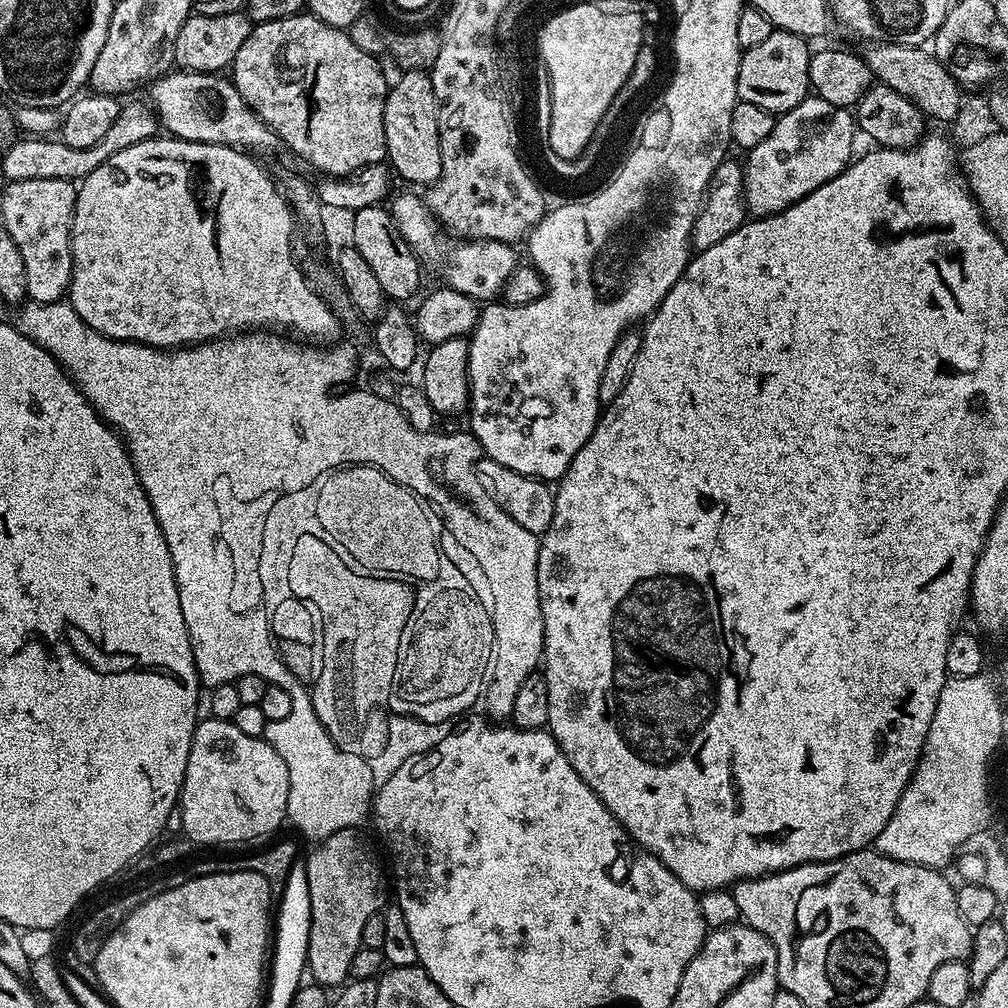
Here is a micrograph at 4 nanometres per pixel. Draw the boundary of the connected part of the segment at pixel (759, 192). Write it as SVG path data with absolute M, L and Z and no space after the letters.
M812 94L808 99L794 106L794 110L783 113L777 119L774 130L770 130L766 142L747 149L748 161L743 161L744 170L744 206L753 217L772 216L775 212L784 212L794 202L806 198L818 186L830 182L839 172L843 172L853 159L852 132L854 133L854 116L849 109L839 108Z

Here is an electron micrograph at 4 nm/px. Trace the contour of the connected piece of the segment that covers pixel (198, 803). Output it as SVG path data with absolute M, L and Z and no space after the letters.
M201 719L194 730L184 784L180 788L178 816L180 812L183 835L196 846L240 844L243 840L256 840L259 836L270 835L280 823L285 823L288 814L290 774L286 770L286 762L267 740L242 734L242 730L238 730L238 726L234 726L230 720L207 719Z

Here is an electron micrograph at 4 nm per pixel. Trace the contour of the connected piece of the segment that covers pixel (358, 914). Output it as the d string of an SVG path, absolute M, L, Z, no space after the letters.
M344 828L319 841L306 856L312 925L309 934L307 971L321 986L340 986L349 979L350 962L362 947L362 926L385 907L384 876L380 864L364 845L359 831Z

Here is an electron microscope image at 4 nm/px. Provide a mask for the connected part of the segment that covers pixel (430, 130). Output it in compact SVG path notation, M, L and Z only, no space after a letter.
M407 70L402 80L389 89L384 100L383 128L385 153L393 171L414 184L430 186L441 176L441 142L437 126L437 100L431 75Z

